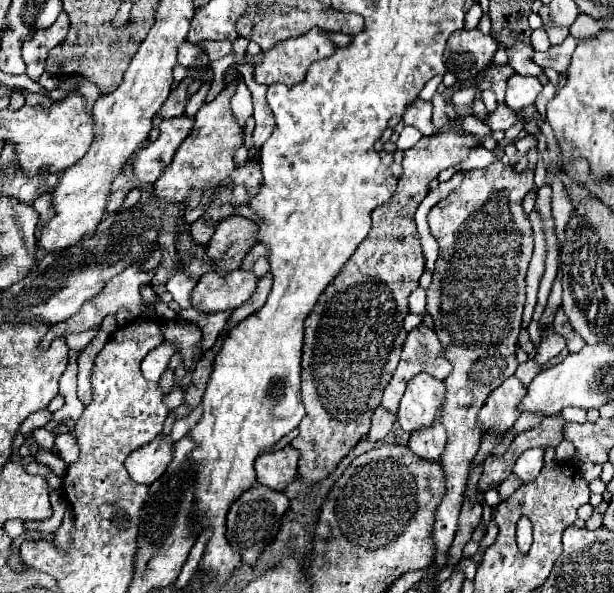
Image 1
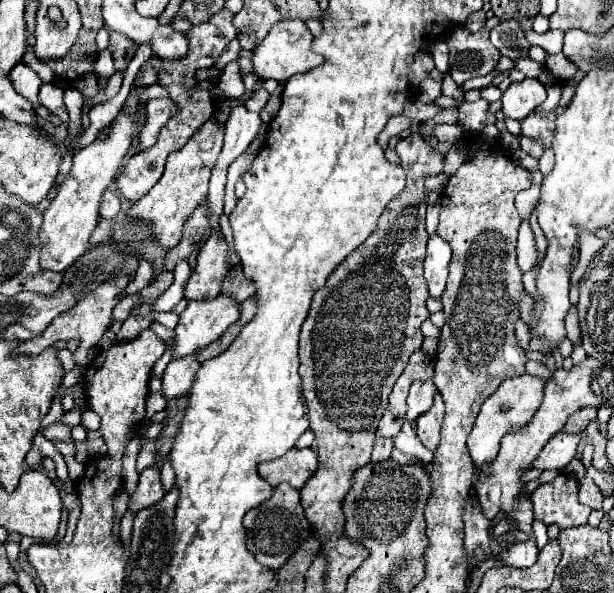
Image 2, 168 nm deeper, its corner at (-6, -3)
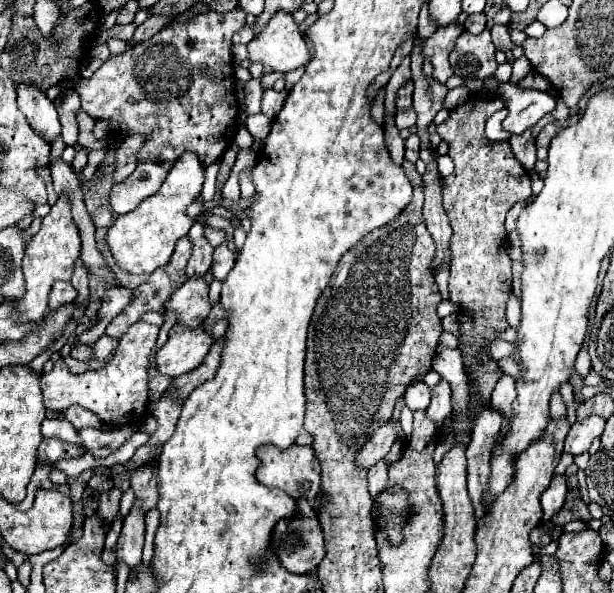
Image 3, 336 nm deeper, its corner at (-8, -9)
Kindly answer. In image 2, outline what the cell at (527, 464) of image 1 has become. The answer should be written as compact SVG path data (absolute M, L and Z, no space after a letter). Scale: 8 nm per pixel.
M558 433L554 435L544 449L538 453L538 457L534 459L532 467L538 471L544 469L562 469L566 467L574 455L576 455L576 447L580 443L580 435L568 435L568 433Z

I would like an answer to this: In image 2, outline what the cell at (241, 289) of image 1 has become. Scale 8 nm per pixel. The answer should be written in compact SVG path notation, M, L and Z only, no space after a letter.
M230 295L188 301L176 331L174 357L184 357L218 339L240 317L240 303Z

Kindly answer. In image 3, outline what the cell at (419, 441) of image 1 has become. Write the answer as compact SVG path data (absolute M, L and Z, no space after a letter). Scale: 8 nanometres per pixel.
M440 379L440 383L432 389L432 401L430 401L426 413L438 427L444 425L444 421L450 417L452 407L450 407L450 385L448 385L448 381Z

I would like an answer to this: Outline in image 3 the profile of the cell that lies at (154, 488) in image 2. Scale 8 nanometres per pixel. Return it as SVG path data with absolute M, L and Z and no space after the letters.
M140 501L134 503L130 515L124 519L124 527L122 527L122 533L120 533L120 539L118 539L118 547L116 547L116 565L114 569L118 567L118 561L126 563L128 567L136 567L140 565L142 561L142 547L144 547L144 511L140 509Z

